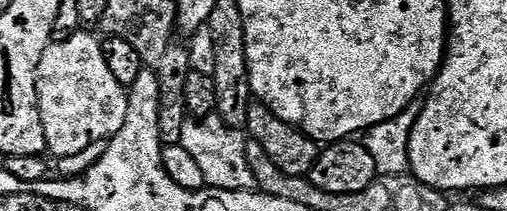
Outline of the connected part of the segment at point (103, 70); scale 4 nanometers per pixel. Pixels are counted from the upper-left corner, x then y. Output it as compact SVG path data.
M80 30L67 37L65 42L48 44L37 70L37 102L41 110L41 122L45 126L47 152L55 158L81 154L81 150L93 146L93 142L110 141L112 136L125 126L128 89L123 88L113 78L105 63L102 43L90 36L90 31Z

